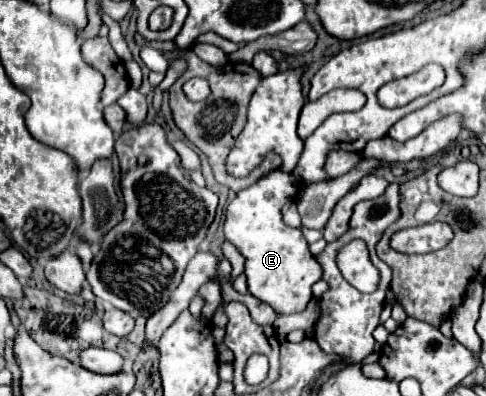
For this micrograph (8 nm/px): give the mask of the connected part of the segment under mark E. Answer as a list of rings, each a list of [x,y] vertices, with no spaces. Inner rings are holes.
[[[274,170],[262,176],[250,188],[244,188],[228,204],[224,220],[224,236],[246,258],[248,290],[254,298],[274,308],[276,314],[302,312],[312,298],[312,284],[322,278],[318,260],[310,254],[308,242],[300,230],[290,228],[282,220],[282,206],[296,196],[296,180],[292,174]]]

